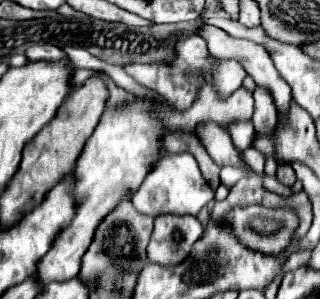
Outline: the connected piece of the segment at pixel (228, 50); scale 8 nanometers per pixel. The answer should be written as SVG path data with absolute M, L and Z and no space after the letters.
M203 24L203 28L199 28L197 34L203 36L203 40L207 40L209 52L211 52L215 58L233 58L233 60L239 60L239 64L243 64L243 68L247 70L247 74L253 76L255 82L257 82L259 86L269 88L269 92L271 92L271 96L273 96L273 100L275 100L277 110L279 110L279 112L287 112L289 102L291 102L291 88L289 88L289 84L279 76L277 68L273 66L273 60L269 58L267 50L265 50L263 46L259 46L259 44L251 42L251 40L235 38L235 36L223 32L221 28L217 28L217 26L209 26L209 24Z

